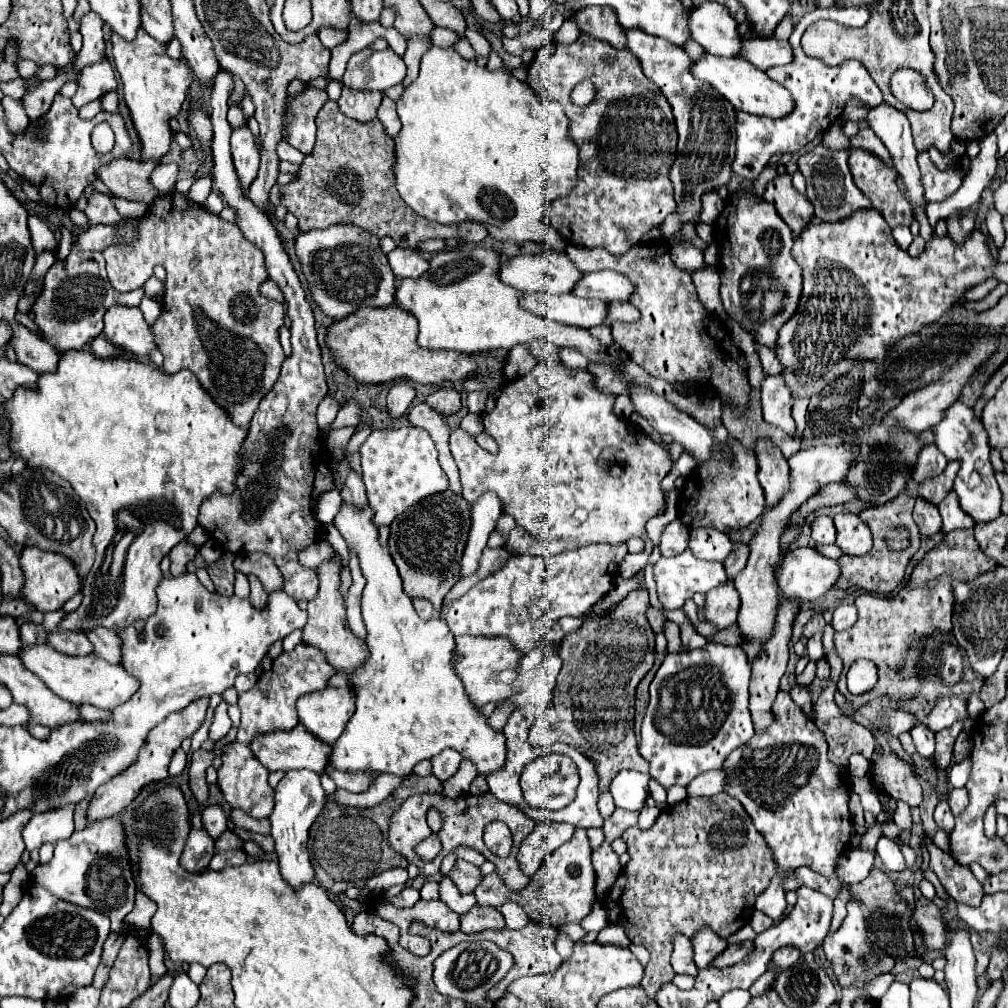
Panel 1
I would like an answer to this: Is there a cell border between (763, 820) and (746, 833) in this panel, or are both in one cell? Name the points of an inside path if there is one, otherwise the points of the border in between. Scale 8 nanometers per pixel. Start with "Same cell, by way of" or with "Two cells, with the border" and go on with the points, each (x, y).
Two cells, with the border (730, 796), (741, 802), (744, 810), (752, 819), (756, 830), (762, 834), (766, 844), (768, 844), (775, 862)

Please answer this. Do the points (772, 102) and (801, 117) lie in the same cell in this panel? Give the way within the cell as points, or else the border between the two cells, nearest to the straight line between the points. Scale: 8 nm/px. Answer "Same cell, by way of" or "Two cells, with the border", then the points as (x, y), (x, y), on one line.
Two cells, with the border (759, 117), (776, 119), (787, 117), (788, 114), (791, 114), (795, 102), (788, 90), (781, 85)

